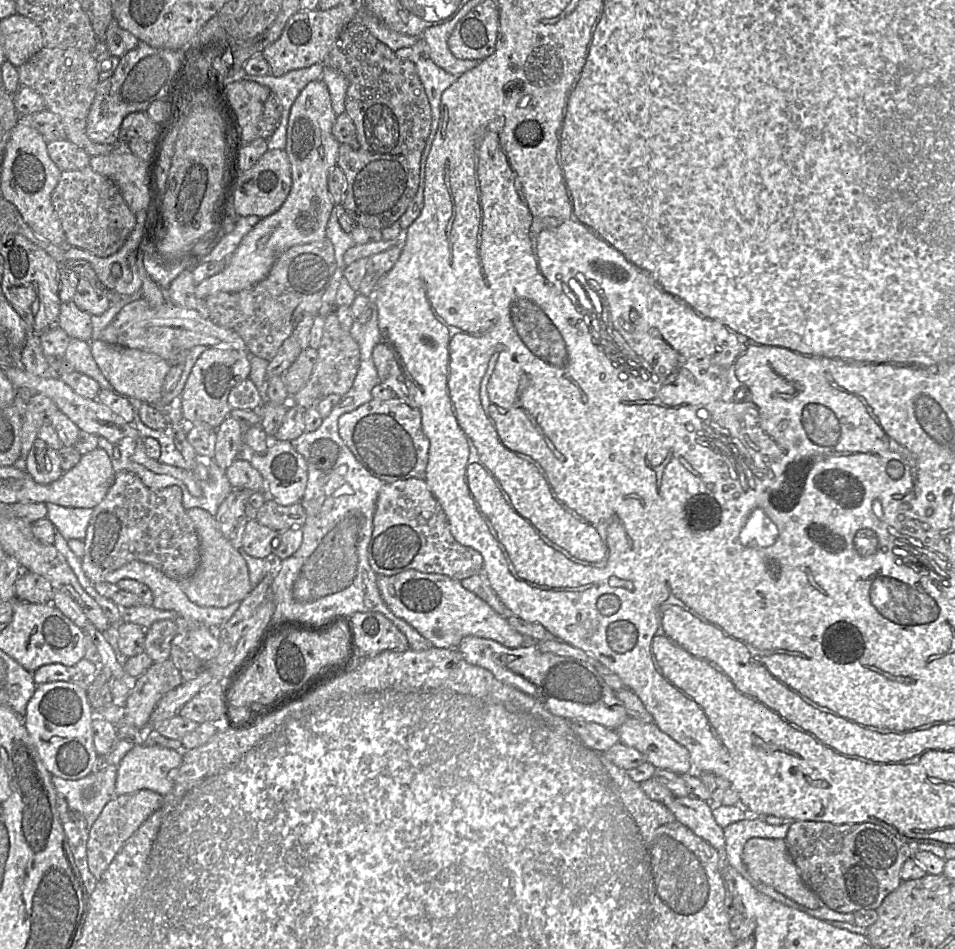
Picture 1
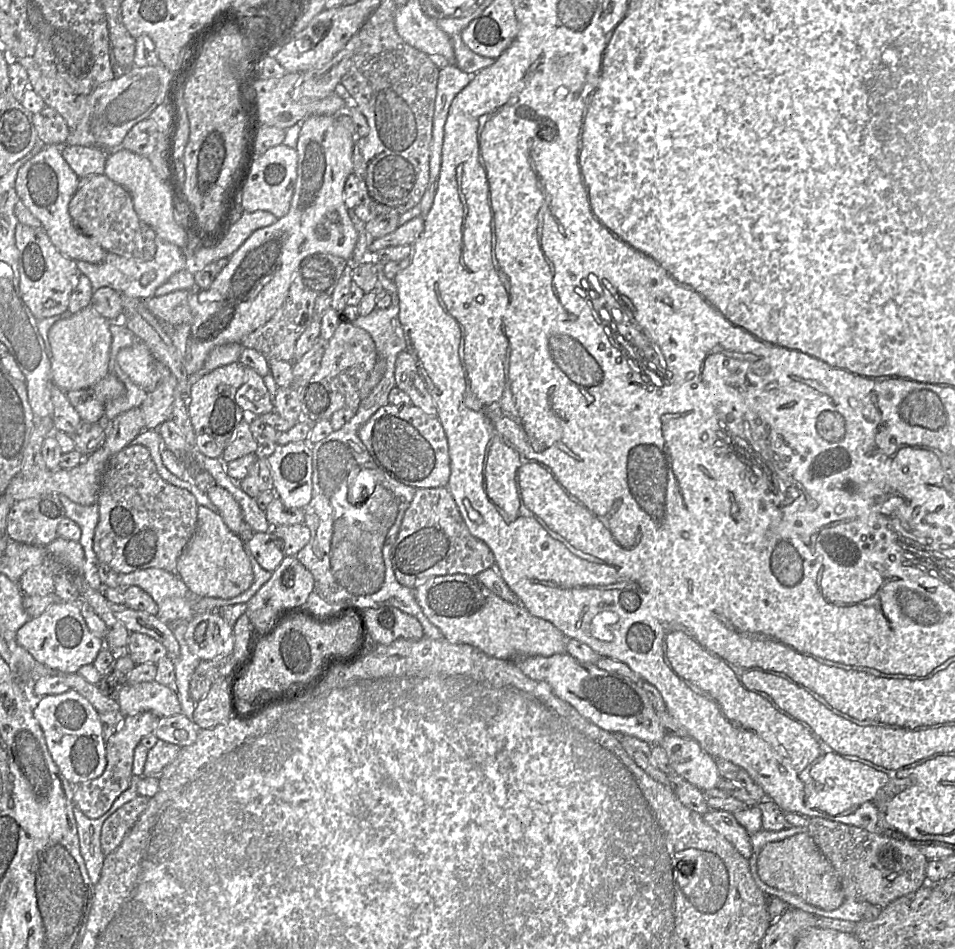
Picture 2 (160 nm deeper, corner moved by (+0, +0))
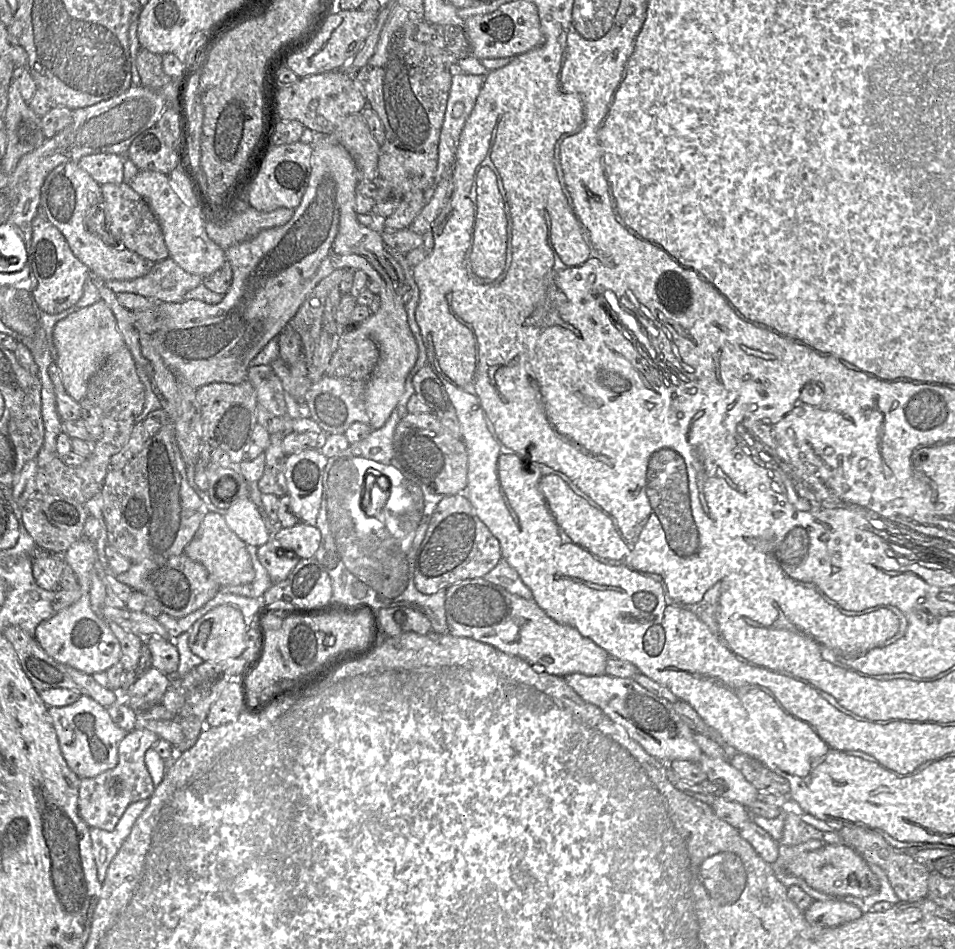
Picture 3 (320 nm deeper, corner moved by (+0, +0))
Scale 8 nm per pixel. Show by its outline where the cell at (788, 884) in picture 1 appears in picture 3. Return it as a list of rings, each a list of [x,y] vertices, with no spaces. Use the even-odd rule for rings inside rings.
[[[825,844],[817,850],[801,853],[786,865],[785,870],[803,879],[811,888],[829,895],[865,897],[879,890],[879,879],[867,862],[843,844]]]

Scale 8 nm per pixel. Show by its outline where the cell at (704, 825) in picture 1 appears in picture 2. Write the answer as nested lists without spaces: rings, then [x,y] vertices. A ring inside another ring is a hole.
[[[709,810],[703,819],[723,835],[745,858],[752,856],[751,835],[739,824],[732,812]]]

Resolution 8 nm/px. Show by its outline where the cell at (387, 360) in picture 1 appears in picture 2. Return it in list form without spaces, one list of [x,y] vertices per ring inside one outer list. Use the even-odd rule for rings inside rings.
[[[407,351],[399,353],[396,358],[394,378],[395,387],[405,392],[414,406],[437,417],[437,406],[418,372],[414,357]]]

